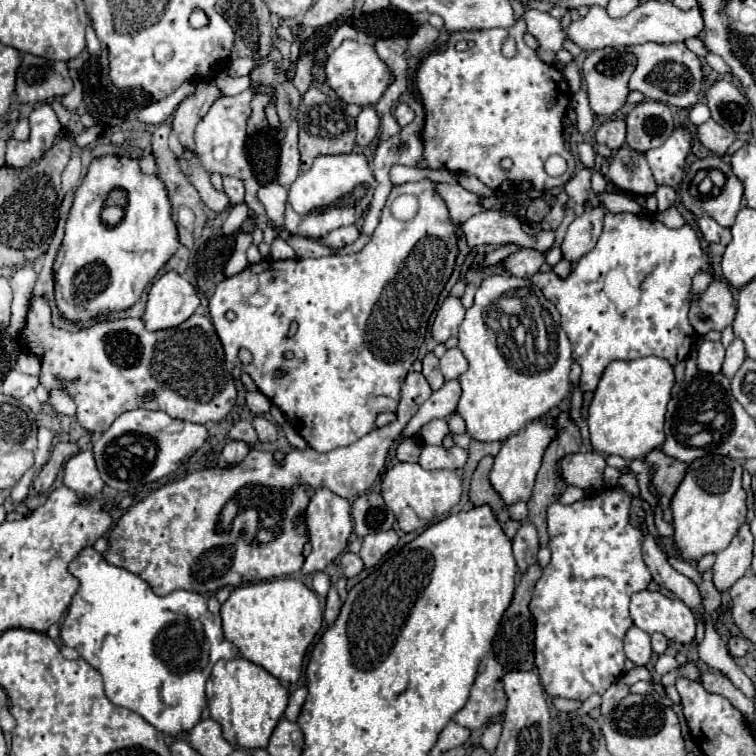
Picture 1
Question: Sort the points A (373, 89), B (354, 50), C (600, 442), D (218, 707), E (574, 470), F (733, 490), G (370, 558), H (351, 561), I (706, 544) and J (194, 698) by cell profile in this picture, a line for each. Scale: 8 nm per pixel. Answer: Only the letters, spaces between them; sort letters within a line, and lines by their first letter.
A B
C
D
E
F I
G
H
J

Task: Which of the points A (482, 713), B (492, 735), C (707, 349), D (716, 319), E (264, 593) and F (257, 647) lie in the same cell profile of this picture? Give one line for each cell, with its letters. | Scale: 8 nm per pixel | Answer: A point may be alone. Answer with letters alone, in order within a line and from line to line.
A
B
C
D
E F

